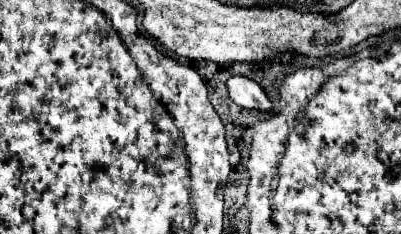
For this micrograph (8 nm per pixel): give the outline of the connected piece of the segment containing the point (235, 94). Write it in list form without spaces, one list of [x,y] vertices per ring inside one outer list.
[[[232,76],[226,86],[228,86],[228,92],[230,92],[230,98],[238,106],[248,108],[248,110],[264,110],[264,112],[272,110],[272,102],[268,100],[268,96],[260,88],[260,84],[256,84],[252,78]]]

